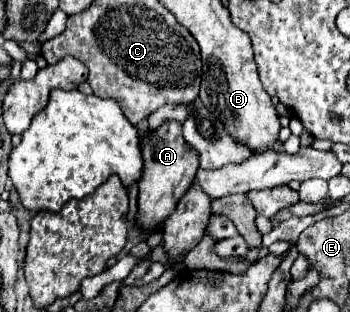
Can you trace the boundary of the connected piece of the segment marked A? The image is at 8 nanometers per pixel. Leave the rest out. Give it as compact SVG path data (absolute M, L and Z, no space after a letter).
M168 120L160 128L150 130L150 134L142 140L142 156L144 156L144 174L138 182L140 194L138 194L136 224L148 232L160 226L168 218L168 214L172 214L178 200L194 182L200 160L198 152L192 146L188 146L188 142L182 138L182 124L176 120Z

